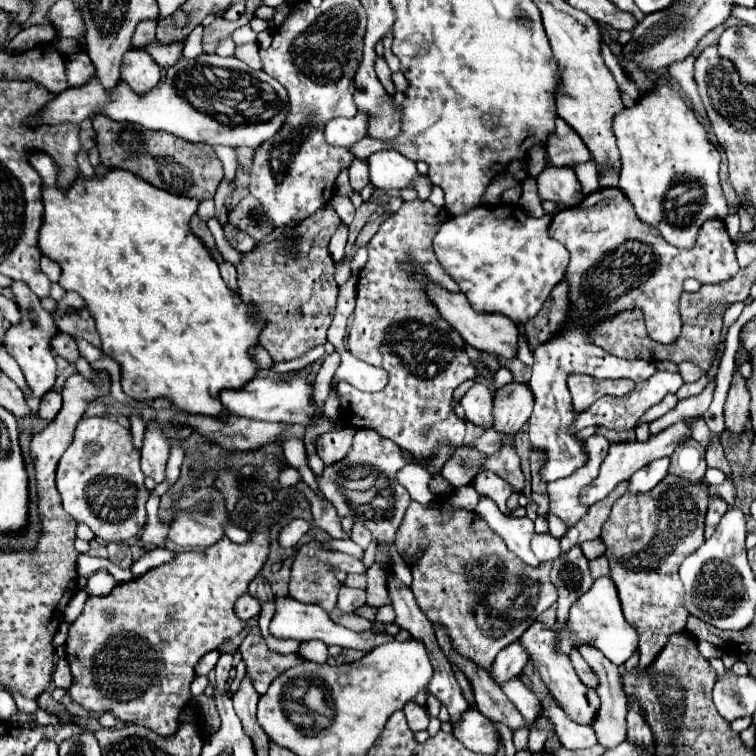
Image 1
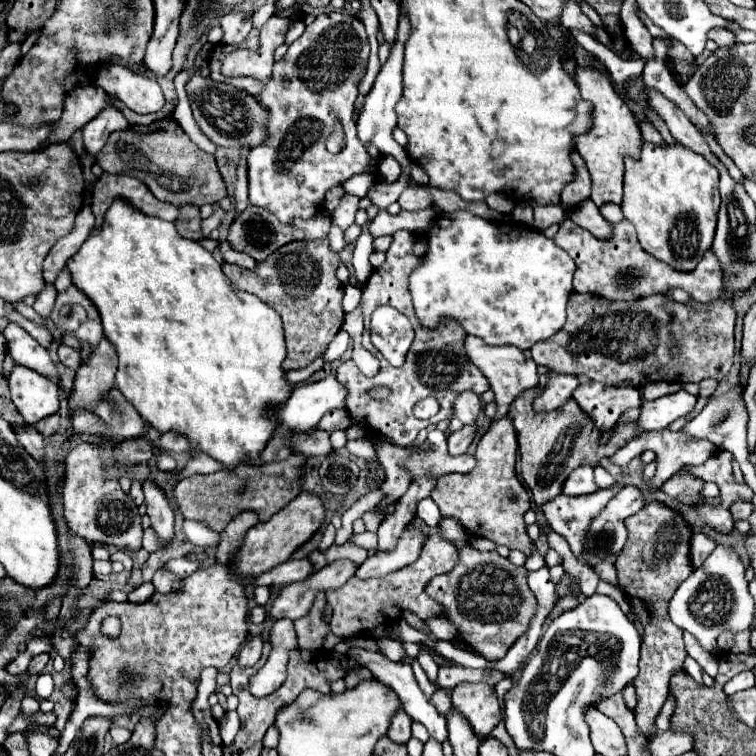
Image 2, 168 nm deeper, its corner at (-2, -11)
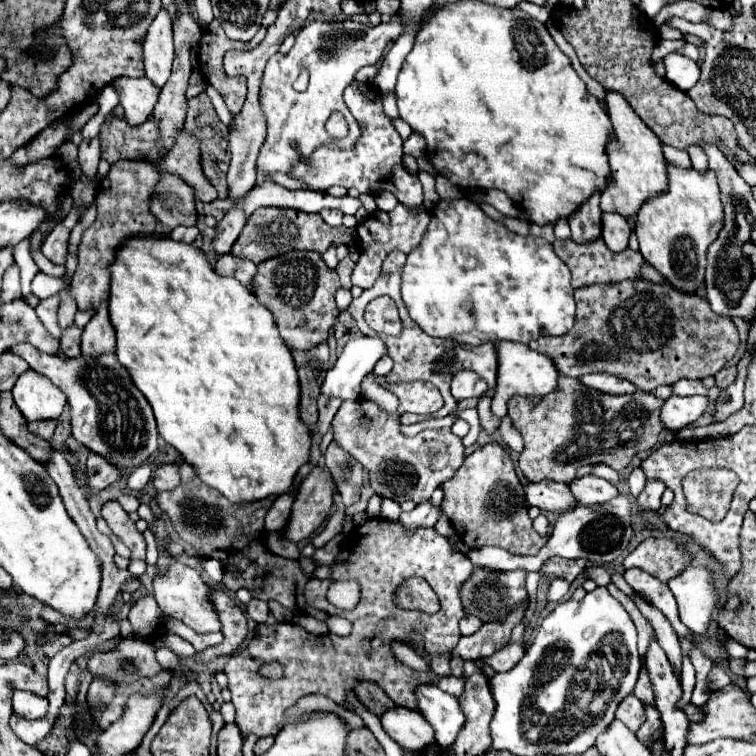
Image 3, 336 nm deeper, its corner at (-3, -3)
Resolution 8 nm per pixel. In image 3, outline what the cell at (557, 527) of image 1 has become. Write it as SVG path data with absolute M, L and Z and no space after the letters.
M554 579L548 588L546 599L547 602L558 602L567 594L570 584L565 579Z

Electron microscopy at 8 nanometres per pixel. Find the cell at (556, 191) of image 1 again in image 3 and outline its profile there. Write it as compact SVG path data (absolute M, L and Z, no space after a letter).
M605 213L603 215L603 241L609 247L609 251L619 253L629 247L629 237L633 233L633 227L617 213Z

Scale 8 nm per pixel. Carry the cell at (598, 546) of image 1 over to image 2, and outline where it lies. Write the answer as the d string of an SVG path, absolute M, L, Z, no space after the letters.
M598 561L596 565L592 565L592 569L600 575L600 579L610 581L612 585L616 585L616 569L614 569L612 563L608 563L608 561Z

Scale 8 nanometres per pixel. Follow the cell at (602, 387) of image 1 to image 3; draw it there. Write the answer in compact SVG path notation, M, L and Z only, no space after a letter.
M605 373L583 375L581 383L587 385L587 387L595 387L597 391L611 393L611 395L625 395L625 393L633 393L635 391L635 385L627 383L627 379L619 379L615 375L605 375Z

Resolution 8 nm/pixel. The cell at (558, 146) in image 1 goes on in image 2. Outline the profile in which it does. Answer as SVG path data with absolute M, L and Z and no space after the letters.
M572 151L570 159L574 163L576 171L574 171L574 179L570 183L566 183L564 189L562 189L562 197L560 199L562 199L562 207L564 209L590 197L590 175L588 175L584 159L576 151Z

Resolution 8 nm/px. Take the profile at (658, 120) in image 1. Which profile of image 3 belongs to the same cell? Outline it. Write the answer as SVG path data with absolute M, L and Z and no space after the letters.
M669 165L669 191L645 203L635 217L635 233L643 259L653 265L673 289L697 293L705 281L707 249L723 229L723 207L715 173L697 173L695 169L679 169Z

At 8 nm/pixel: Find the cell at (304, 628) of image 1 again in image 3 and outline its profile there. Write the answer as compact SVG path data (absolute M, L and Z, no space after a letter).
M419 687L419 707L423 707L423 717L435 729L437 745L451 747L465 725L465 713L459 699L439 687Z

